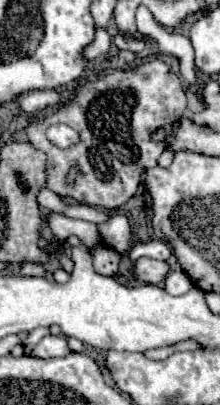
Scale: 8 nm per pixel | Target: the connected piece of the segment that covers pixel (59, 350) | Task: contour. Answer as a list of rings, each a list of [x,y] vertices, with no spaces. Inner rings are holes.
[[[60,334],[60,336],[44,336],[36,346],[34,346],[34,350],[30,352],[32,356],[36,356],[36,358],[64,358],[64,356],[68,356],[72,350],[70,350],[70,346],[68,346],[68,340],[66,340],[66,336],[64,334]]]

